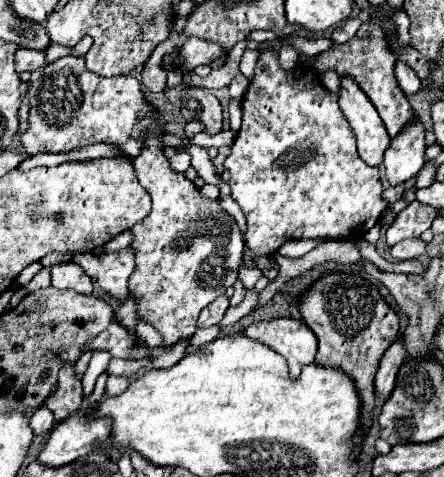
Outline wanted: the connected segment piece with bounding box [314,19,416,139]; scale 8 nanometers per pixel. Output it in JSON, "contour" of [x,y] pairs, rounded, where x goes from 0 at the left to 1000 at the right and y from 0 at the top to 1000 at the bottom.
{"contour":[[[829,40],[824,48],[815,48],[802,78],[793,78],[784,90],[743,99],[739,107],[721,111],[707,128],[707,145],[716,153],[748,145],[748,149],[761,149],[775,161],[797,166],[806,174],[806,182],[833,203],[842,224],[851,229],[851,237],[856,237],[856,245],[860,245],[860,254],[874,270],[874,283],[883,291],[892,283],[901,283],[901,275],[914,262],[937,254],[937,237],[932,237],[928,220],[919,216],[910,191],[896,182],[892,157],[887,157],[887,136],[892,136],[892,115],[887,115],[878,90],[869,86],[869,65],[865,65],[860,48],[847,44],[847,40]]]}

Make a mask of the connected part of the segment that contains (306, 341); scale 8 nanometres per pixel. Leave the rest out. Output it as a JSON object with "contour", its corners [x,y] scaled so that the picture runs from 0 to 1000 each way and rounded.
{"contour":[[[613,665],[563,677],[550,702],[631,740],[649,757],[653,790],[671,790],[685,765],[707,761],[716,736],[716,715],[703,690],[685,673],[658,665]]]}

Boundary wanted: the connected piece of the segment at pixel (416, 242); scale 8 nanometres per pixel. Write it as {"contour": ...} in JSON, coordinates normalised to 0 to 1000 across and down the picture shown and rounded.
{"contour":[[[919,501],[919,505],[892,509],[878,530],[883,530],[883,539],[892,547],[914,547],[914,543],[941,543],[941,539],[950,539],[959,530],[959,522],[964,522],[964,514],[950,509],[946,501]]]}

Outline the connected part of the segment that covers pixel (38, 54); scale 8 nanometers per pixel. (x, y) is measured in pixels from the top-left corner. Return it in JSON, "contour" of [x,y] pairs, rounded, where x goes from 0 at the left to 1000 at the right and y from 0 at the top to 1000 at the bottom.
{"contour":[[[41,103],[36,107],[36,149],[81,149],[86,140],[104,136],[104,111],[99,107],[63,107]]]}

